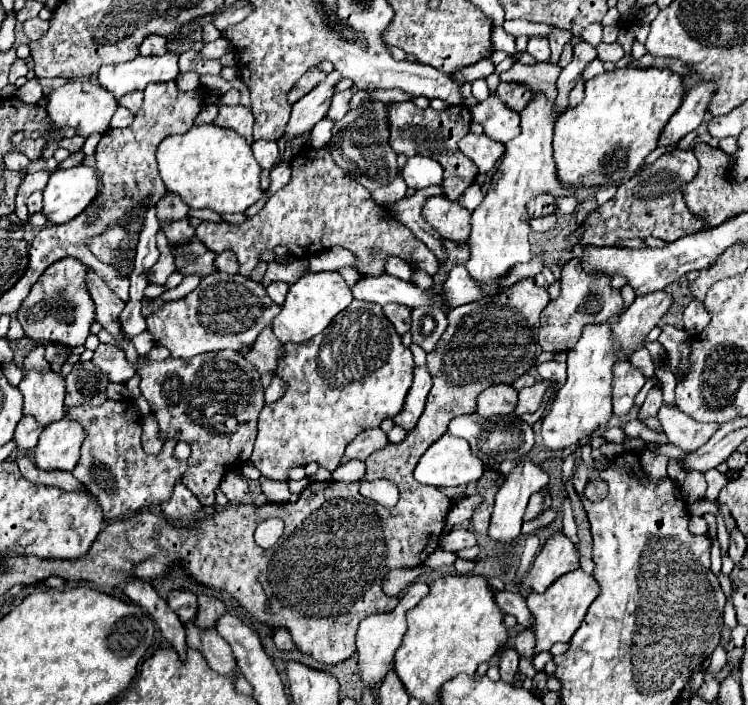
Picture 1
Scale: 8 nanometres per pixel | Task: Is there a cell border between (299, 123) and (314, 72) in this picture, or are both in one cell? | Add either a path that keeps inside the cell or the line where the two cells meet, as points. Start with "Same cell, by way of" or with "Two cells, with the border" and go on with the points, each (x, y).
Two cells, with the border (293, 104), (297, 103), (302, 97), (305, 97), (310, 91), (313, 91), (327, 75)

